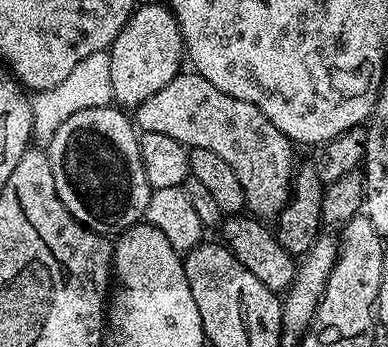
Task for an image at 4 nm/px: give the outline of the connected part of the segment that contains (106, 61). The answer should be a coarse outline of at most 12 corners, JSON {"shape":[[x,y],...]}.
{"shape":[[107,51],[82,58],[32,101],[32,139],[47,149],[78,110],[113,103]]}

